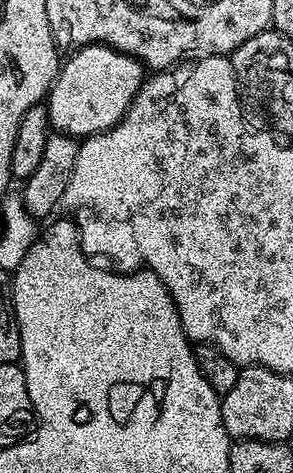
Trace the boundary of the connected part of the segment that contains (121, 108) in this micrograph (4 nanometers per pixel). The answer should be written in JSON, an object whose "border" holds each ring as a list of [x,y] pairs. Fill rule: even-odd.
{"border":[[[84,46],[73,51],[70,59],[61,63],[58,77],[50,87],[48,95],[48,109],[50,124],[57,133],[65,134],[76,139],[88,138],[92,134],[99,134],[111,130],[128,112],[136,92],[144,81],[144,67],[132,56],[121,54],[113,46]]]}

